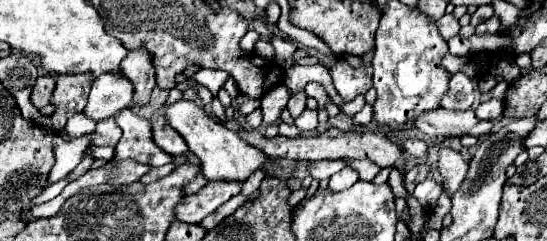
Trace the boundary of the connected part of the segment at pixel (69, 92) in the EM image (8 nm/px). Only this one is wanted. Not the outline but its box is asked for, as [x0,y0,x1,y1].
[51,76,91,130]

